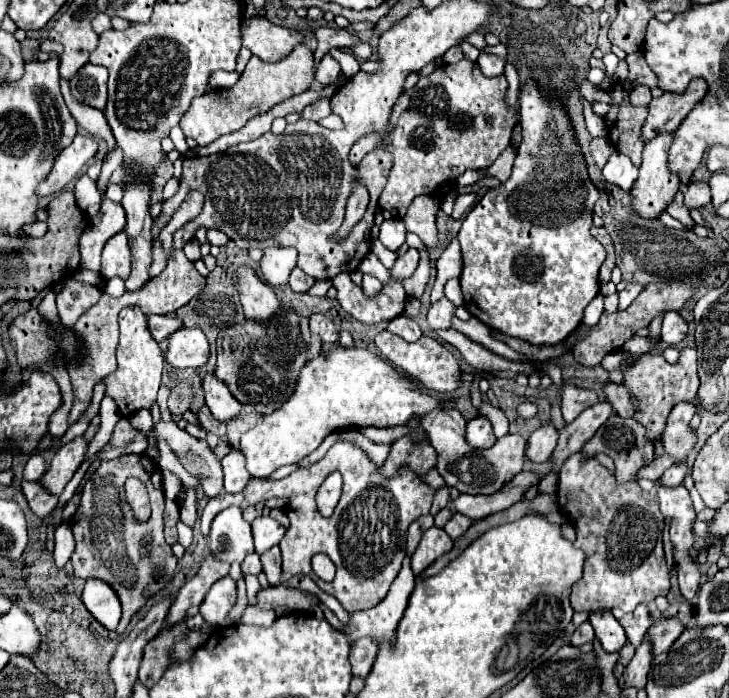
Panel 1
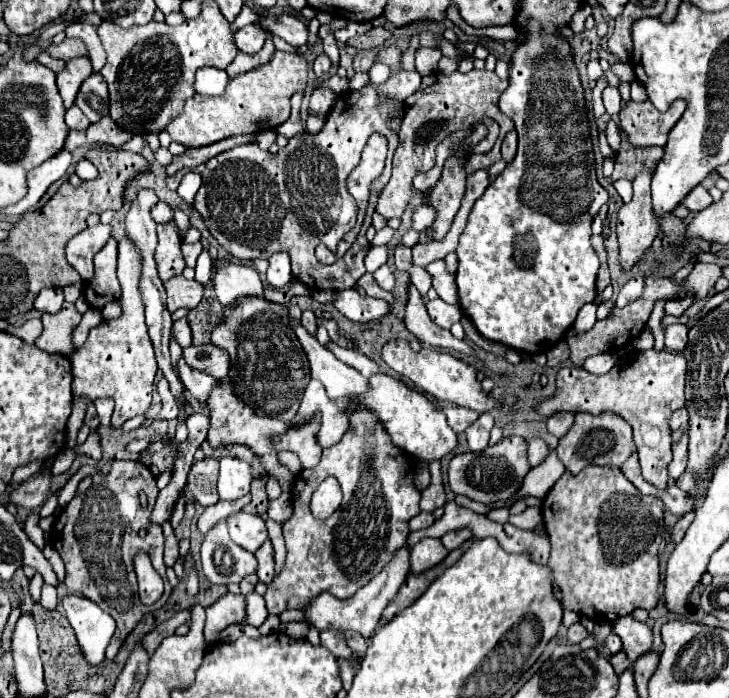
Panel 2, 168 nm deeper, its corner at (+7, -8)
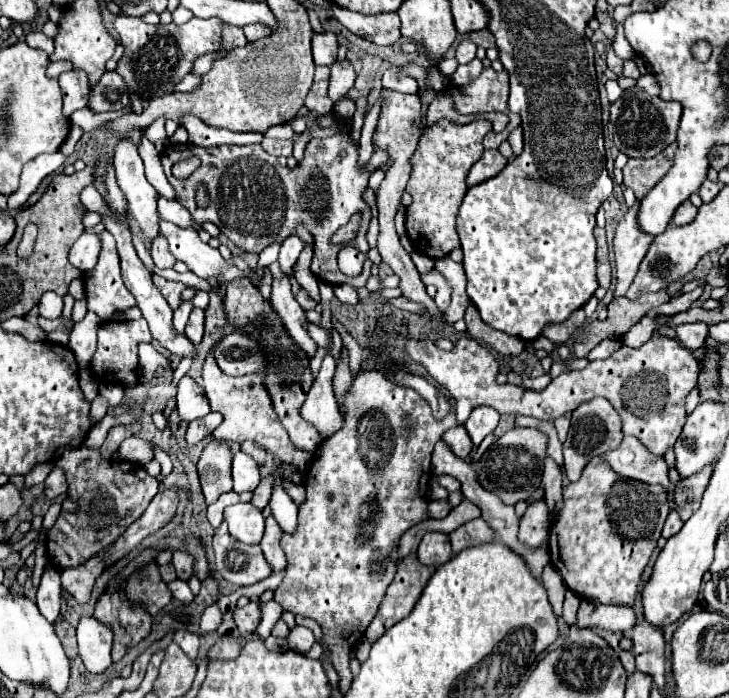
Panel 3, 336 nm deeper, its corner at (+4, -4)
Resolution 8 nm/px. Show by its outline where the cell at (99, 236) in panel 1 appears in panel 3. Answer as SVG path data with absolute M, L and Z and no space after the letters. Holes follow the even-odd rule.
M83 233L71 247L69 251L69 261L79 267L81 271L91 271L97 263L101 251L101 241L97 233Z

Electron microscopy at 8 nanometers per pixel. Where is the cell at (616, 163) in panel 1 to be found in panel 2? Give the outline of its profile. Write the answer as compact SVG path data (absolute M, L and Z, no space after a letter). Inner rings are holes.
M618 179L614 181L614 189L618 191L618 195L622 197L624 203L628 203L632 199L632 183L626 181L626 179Z

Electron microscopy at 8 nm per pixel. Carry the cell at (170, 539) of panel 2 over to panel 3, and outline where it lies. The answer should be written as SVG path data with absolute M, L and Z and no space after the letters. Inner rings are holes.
M175 551L171 561L175 565L177 577L179 579L189 579L189 575L193 573L193 557L189 553L185 553L185 551Z

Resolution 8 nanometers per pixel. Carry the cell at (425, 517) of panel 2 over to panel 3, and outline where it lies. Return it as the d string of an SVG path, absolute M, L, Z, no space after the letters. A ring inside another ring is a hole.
M443 499L443 501L431 501L429 503L429 517L431 519L443 519L449 511L451 511L451 507L449 507L447 499Z

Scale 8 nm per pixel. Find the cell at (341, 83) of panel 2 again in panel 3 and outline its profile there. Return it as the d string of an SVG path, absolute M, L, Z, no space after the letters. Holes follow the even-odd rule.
M315 67L315 81L305 99L305 107L311 113L331 113L333 101L327 97L329 87L329 67Z

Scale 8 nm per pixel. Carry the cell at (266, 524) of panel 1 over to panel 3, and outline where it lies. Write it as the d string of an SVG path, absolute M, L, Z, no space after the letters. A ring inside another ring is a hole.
M237 503L225 509L229 533L247 545L257 545L265 531L265 517L251 503Z

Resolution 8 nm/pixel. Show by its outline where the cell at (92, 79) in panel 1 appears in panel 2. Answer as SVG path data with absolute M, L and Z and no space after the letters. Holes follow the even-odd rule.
M100 75L88 77L88 81L82 83L76 105L82 109L82 113L90 119L90 123L100 121L110 113L110 99L108 99L108 85Z

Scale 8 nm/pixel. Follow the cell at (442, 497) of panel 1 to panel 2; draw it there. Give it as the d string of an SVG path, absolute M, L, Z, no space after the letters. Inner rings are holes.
M440 461L430 463L430 473L432 473L432 481L422 491L422 499L420 499L420 509L428 511L428 513L432 513L438 507L444 507L444 503L446 503L444 485L442 485L442 473L440 473Z

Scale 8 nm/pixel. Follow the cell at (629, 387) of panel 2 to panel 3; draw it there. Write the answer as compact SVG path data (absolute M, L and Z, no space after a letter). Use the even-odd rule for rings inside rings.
M653 335L639 349L623 345L611 357L603 361L591 361L581 371L561 373L543 391L499 385L495 381L499 363L483 345L469 337L459 339L451 351L437 349L429 339L407 339L405 351L415 363L423 365L437 381L437 385L441 385L455 399L459 426L463 426L471 411L481 405L489 405L499 413L531 415L543 421L553 421L565 413L575 411L581 403L593 397L605 397L619 411L623 433L637 437L651 451L651 455L665 455L679 439L687 419L683 407L685 397L697 385L699 373L699 363L691 351L687 351L679 341L659 335Z

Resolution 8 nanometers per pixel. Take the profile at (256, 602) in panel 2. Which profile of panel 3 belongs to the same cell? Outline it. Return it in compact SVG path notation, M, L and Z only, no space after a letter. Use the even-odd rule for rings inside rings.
M261 601L259 609L261 609L261 623L257 627L257 633L259 633L261 639L267 639L269 633L271 633L271 629L273 629L273 625L281 619L283 609L275 601L269 601L269 603Z

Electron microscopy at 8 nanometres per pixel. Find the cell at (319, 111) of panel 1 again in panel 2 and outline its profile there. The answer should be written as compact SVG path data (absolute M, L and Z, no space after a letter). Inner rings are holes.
M316 89L310 97L310 109L316 113L326 115L336 101L336 93L332 89Z

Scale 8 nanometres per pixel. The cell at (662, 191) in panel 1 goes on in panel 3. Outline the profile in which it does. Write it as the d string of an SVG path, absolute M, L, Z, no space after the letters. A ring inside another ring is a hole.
M637 199L637 203L625 213L623 221L619 221L617 231L615 231L615 267L617 267L617 289L615 289L615 297L625 295L625 291L631 287L639 263L643 261L649 245L653 243L653 235L647 235L645 231L641 231L639 223L637 223L637 215L639 215L639 203L641 199Z

